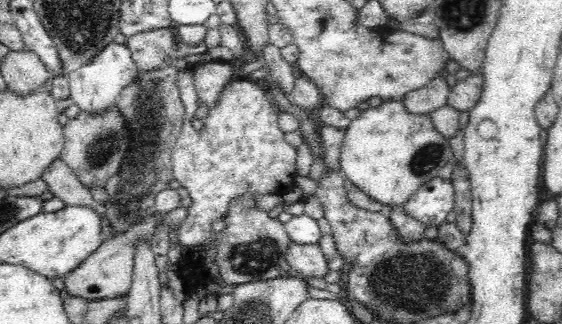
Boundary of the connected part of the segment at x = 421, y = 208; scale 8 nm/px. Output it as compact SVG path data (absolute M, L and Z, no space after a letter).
M435 177L420 186L400 207L407 217L426 227L438 227L446 221L455 204L455 189L450 179Z

